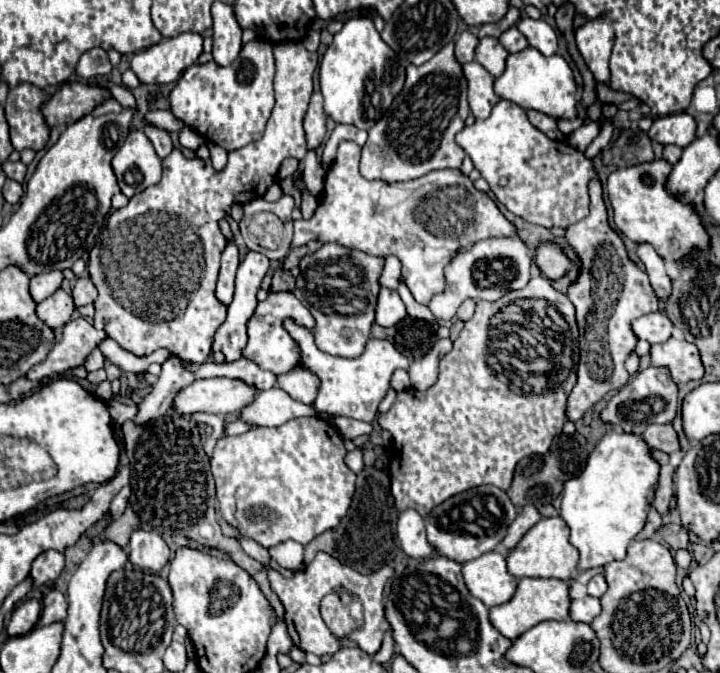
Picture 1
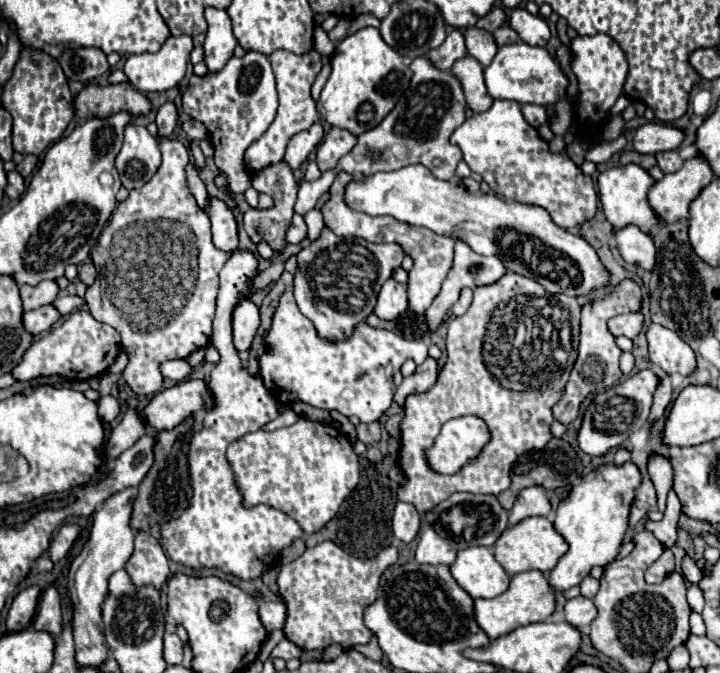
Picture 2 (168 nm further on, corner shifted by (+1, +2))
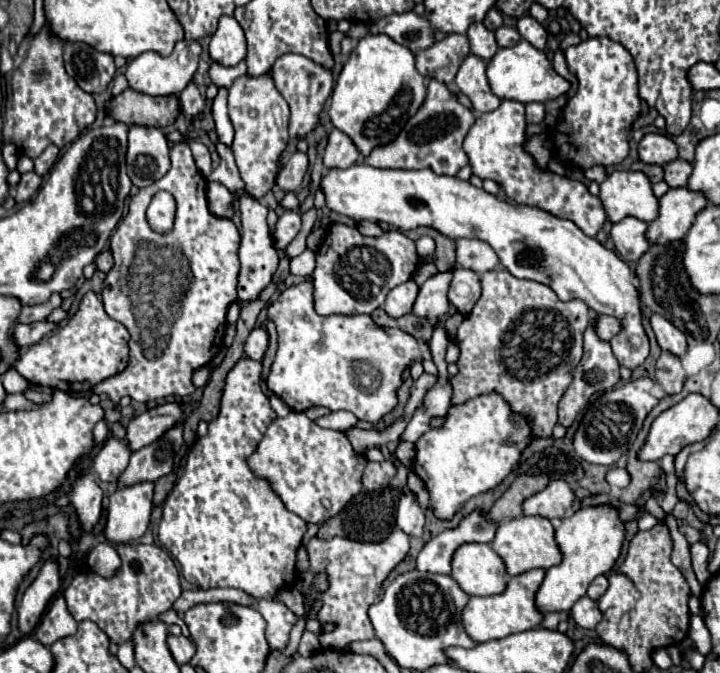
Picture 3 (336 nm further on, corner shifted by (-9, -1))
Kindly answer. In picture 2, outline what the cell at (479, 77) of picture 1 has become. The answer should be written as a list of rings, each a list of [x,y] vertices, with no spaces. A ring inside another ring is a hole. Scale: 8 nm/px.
[[[463,56],[461,60],[457,60],[451,68],[453,76],[461,82],[463,86],[463,94],[467,100],[467,106],[473,112],[485,112],[491,108],[493,98],[489,96],[487,88],[485,88],[485,80],[483,80],[483,66],[473,60],[471,56]]]

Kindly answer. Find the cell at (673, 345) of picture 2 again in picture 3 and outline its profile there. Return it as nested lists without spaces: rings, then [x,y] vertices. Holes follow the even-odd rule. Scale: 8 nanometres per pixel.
[[[651,313],[651,327],[655,331],[657,343],[659,343],[663,353],[671,353],[671,355],[675,355],[679,359],[685,357],[687,339],[677,327],[673,327],[667,319],[663,319],[661,315],[655,315],[655,313]]]

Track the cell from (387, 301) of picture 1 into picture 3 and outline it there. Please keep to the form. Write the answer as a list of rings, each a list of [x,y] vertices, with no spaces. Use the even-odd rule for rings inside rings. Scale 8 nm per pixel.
[[[411,279],[401,283],[401,285],[397,285],[395,289],[391,289],[387,293],[387,299],[385,299],[385,305],[383,305],[385,313],[389,317],[393,317],[393,319],[399,319],[399,317],[411,313],[413,303],[417,299],[417,291],[419,291],[419,287]]]

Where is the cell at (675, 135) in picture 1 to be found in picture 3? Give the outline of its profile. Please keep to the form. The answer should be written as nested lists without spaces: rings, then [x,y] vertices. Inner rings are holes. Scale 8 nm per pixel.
[[[647,133],[639,143],[639,159],[643,163],[665,165],[679,157],[677,145],[665,133]]]

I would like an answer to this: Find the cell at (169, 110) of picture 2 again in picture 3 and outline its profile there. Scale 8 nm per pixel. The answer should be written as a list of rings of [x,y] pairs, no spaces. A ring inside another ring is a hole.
[[[189,83],[185,87],[185,91],[179,95],[179,101],[181,101],[181,111],[183,111],[185,121],[191,121],[203,109],[203,97],[195,83]]]

